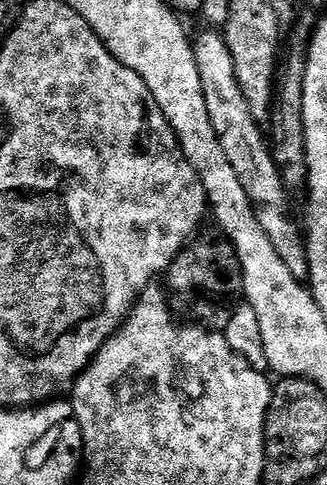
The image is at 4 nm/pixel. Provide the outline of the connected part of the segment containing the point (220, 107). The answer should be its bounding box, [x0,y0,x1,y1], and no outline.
[194,30,308,281]

